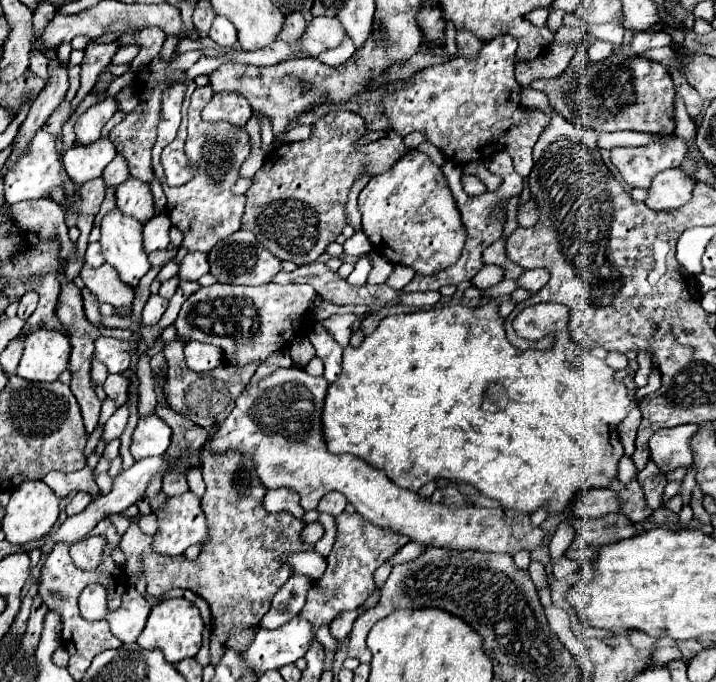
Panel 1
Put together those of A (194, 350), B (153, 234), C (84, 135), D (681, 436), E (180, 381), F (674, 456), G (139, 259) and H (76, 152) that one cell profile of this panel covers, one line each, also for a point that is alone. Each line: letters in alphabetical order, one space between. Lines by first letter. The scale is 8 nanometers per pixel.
A
B
C
D F
E
G
H

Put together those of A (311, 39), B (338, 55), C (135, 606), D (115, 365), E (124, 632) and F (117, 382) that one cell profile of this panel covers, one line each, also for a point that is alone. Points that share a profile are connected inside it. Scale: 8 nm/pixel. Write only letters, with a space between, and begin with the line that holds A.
A
B
C E
D
F

